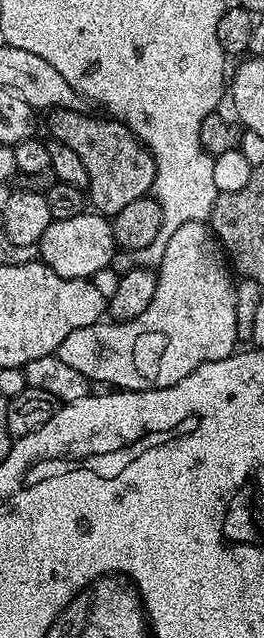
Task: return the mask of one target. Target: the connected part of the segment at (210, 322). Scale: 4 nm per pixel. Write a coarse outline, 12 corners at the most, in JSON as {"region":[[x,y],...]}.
{"region":[[205,222],[177,226],[143,316],[75,328],[90,383],[167,388],[239,346]]}

